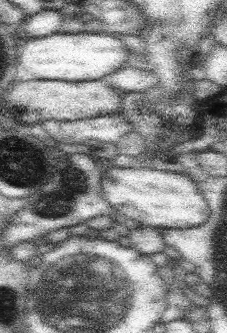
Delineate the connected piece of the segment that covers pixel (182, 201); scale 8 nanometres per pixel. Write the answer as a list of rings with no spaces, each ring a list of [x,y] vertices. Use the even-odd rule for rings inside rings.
[[[112,167],[102,175],[100,183],[105,201],[123,216],[131,226],[143,225],[157,229],[186,229],[199,226],[207,219],[210,211],[208,202],[198,190],[195,182],[185,174],[152,170],[141,167]]]

